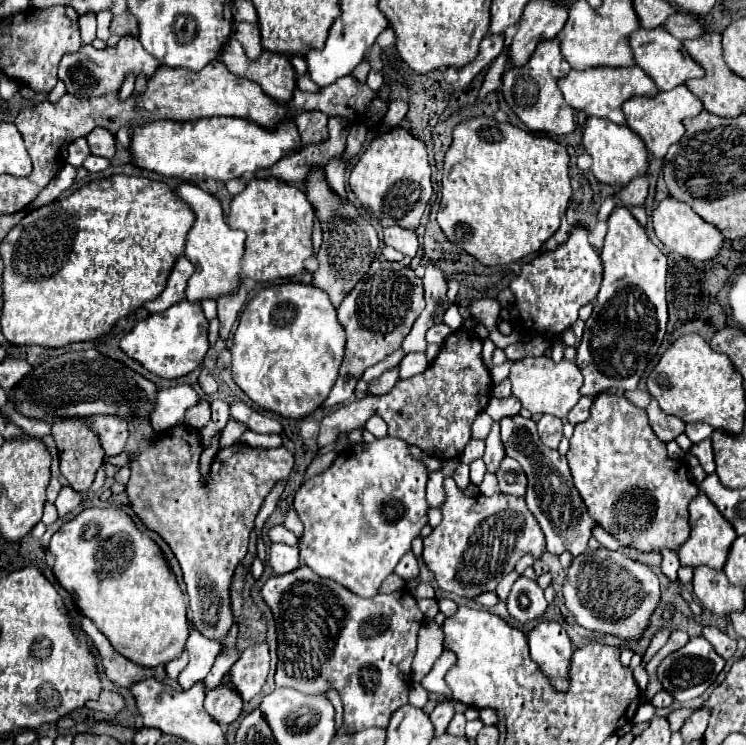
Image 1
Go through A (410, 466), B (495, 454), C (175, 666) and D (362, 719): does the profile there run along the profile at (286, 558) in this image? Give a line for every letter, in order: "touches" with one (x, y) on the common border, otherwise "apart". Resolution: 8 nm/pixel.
A: touches (300, 555)
B: apart
C: apart
D: touches (288, 572)

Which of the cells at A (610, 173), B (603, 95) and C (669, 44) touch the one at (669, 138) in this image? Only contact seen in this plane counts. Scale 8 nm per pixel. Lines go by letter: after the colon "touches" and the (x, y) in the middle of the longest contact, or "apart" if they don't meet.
A: touches (640, 138)
B: touches (630, 98)
C: touches (672, 88)

